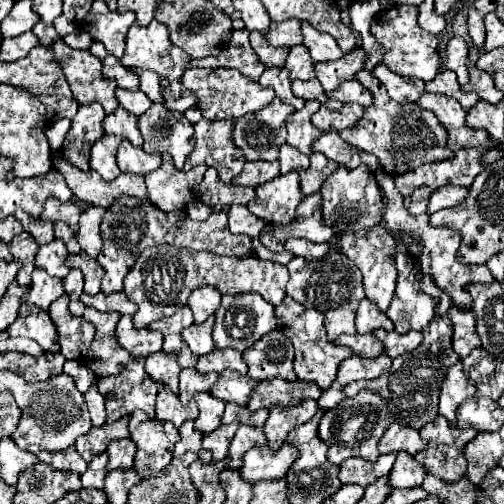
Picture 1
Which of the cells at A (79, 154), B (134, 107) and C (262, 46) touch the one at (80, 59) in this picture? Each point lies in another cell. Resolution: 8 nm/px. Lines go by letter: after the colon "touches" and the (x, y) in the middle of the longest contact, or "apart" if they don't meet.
A: touches (97, 102)
B: touches (115, 97)
C: apart

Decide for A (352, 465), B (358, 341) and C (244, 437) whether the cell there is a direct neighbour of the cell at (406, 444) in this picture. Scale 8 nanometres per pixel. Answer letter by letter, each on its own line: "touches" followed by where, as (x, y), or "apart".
A: touches (388, 452)
B: apart
C: apart

